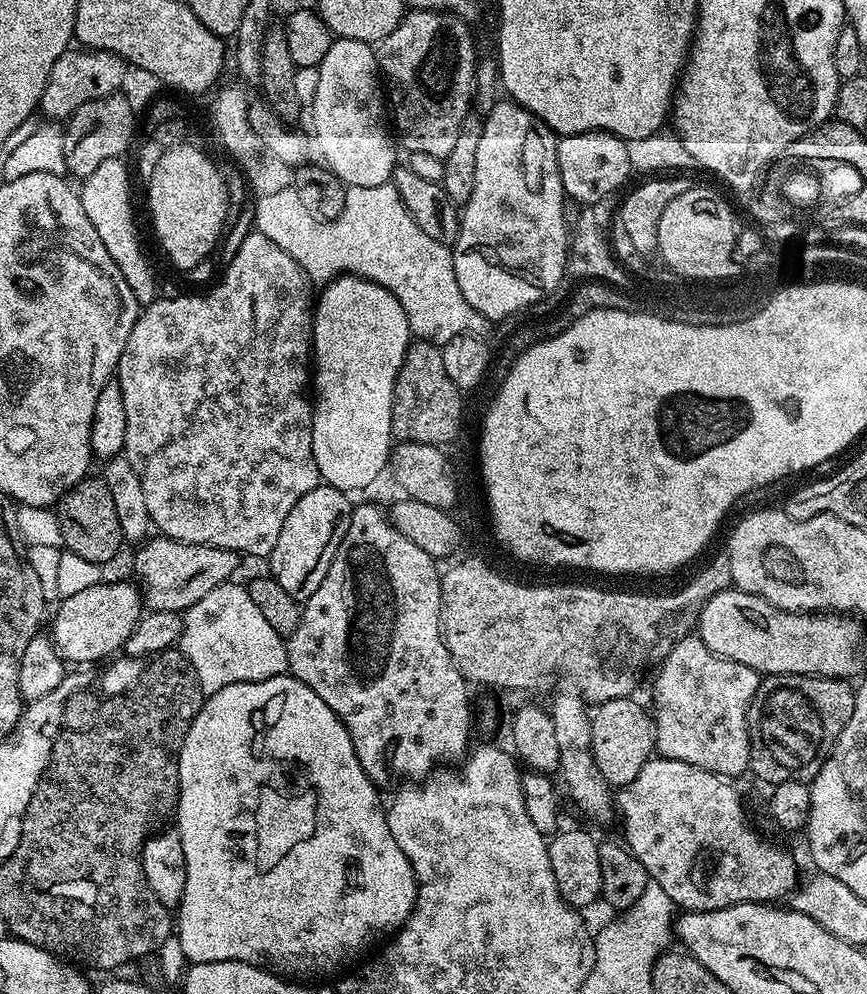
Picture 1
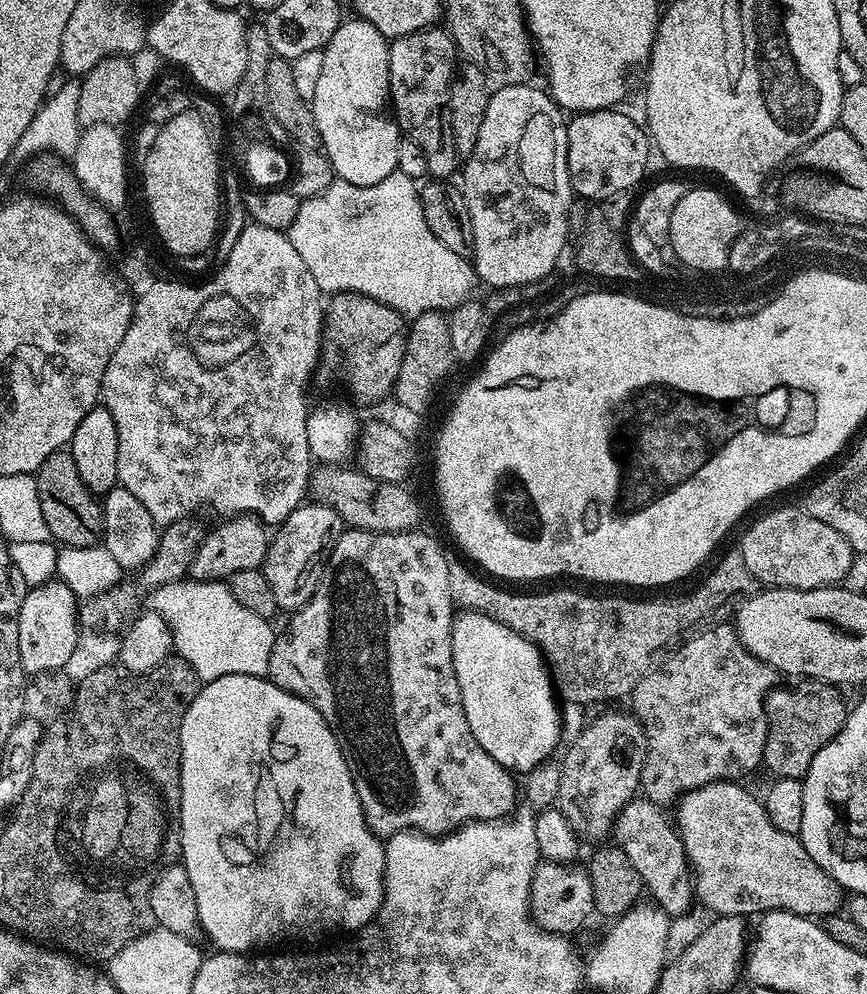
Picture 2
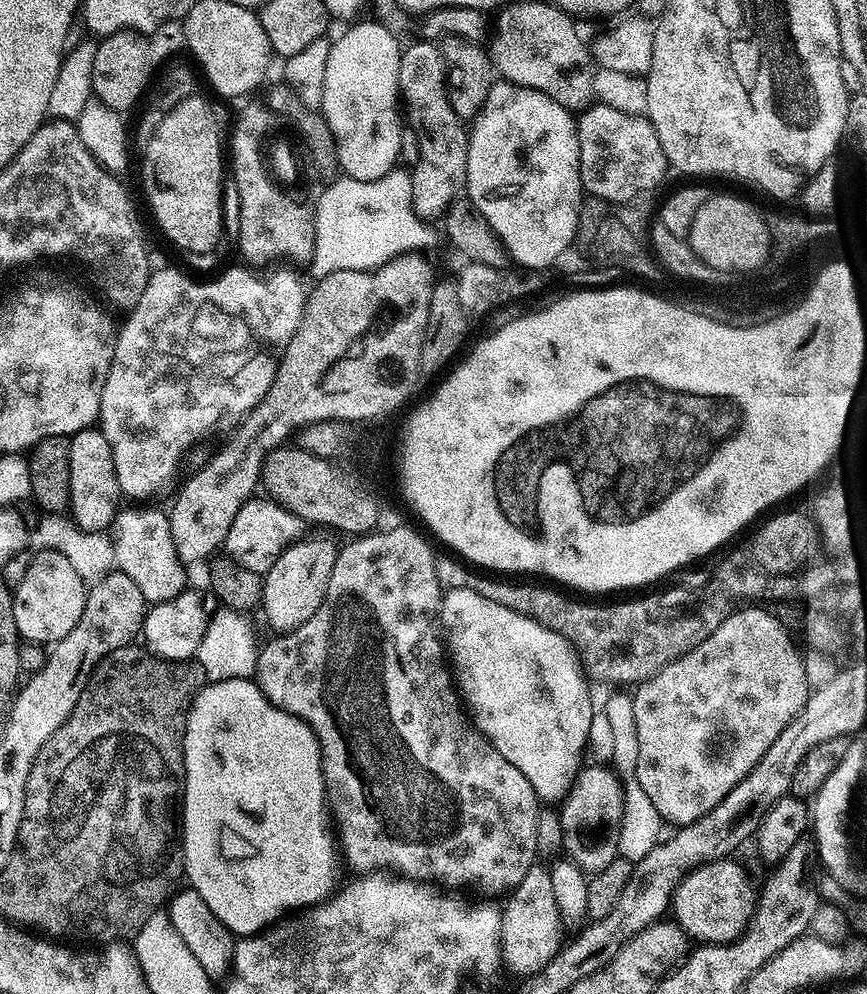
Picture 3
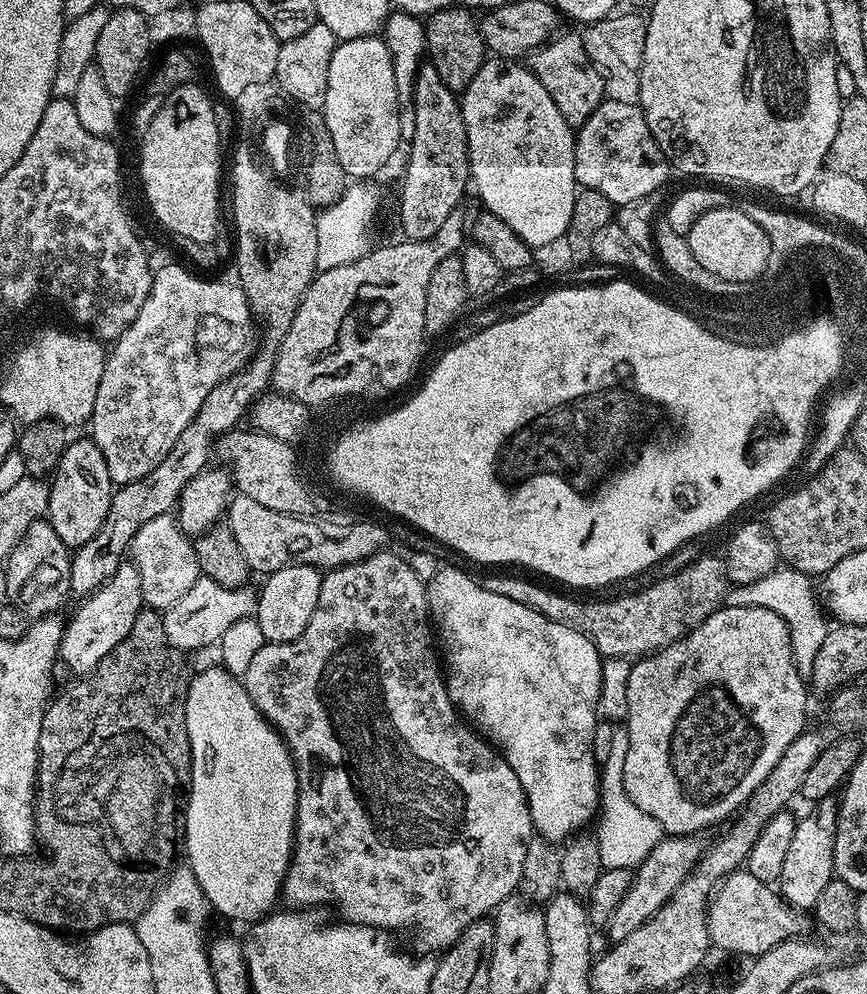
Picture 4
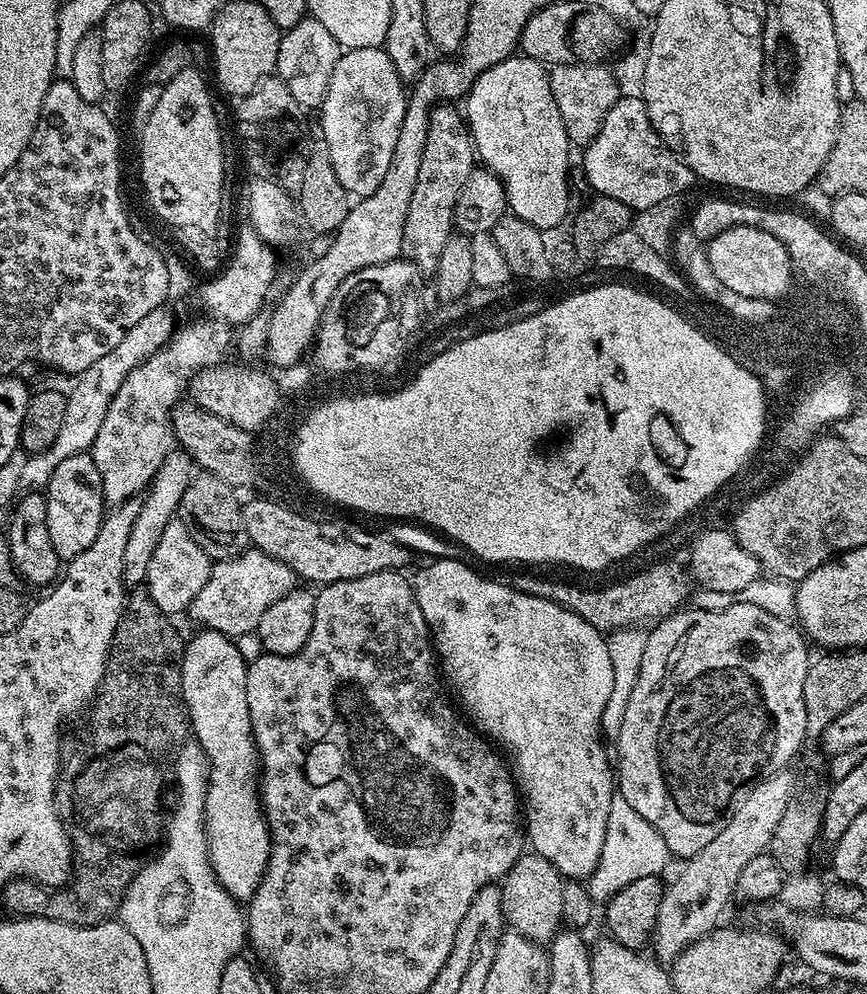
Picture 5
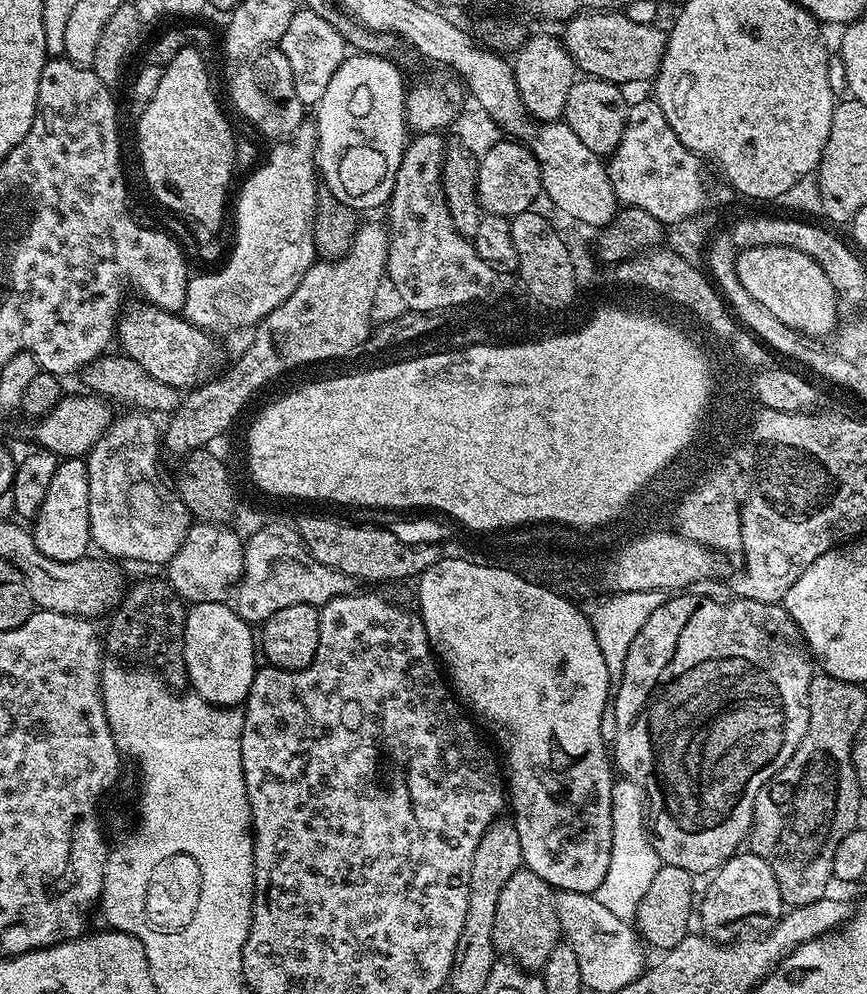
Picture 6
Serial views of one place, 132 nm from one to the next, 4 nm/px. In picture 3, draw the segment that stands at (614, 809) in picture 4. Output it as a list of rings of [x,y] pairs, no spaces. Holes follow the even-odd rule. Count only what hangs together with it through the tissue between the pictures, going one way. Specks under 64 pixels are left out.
[[[622,690],[610,695],[602,704],[602,711],[611,725],[611,733],[613,733],[613,751],[611,758],[611,765],[613,771],[620,777],[623,786],[623,814],[622,822],[619,828],[619,850],[617,855],[623,859],[635,864],[641,861],[653,849],[653,846],[659,843],[660,827],[662,821],[658,810],[655,809],[654,804],[647,797],[646,792],[642,790],[641,783],[638,782],[636,776],[637,762],[638,762],[638,732],[634,719],[633,700],[629,693]]]

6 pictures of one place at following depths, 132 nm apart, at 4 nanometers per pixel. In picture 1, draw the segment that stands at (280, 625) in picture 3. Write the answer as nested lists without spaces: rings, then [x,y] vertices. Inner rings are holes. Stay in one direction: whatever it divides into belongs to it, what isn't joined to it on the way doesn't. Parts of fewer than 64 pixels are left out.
[[[321,482],[310,494],[302,494],[302,498],[294,502],[294,510],[286,514],[278,543],[266,557],[266,564],[272,579],[297,602],[308,600],[310,594],[322,586],[322,578],[326,578],[326,570],[330,570],[330,562],[334,562],[334,554],[338,554],[338,546],[348,533],[354,507],[353,501],[348,500],[351,500],[349,493]]]

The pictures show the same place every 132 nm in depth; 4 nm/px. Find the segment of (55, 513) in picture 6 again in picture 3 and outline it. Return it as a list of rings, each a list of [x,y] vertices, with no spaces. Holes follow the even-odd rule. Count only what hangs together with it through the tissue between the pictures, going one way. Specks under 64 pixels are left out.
[[[93,426],[76,432],[68,440],[70,446],[70,516],[77,527],[86,532],[103,533],[111,529],[122,493],[118,474],[114,470],[114,454],[99,427]]]

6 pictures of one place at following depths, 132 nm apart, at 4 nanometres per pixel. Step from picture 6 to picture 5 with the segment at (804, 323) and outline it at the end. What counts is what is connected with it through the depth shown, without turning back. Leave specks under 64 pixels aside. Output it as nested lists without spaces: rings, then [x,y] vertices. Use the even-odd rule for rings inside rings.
[[[734,226],[708,242],[708,257],[710,270],[714,270],[722,286],[745,298],[776,302],[784,298],[788,287],[793,287],[794,269],[786,246],[782,246],[774,234],[766,234],[766,230],[758,230],[754,226]]]

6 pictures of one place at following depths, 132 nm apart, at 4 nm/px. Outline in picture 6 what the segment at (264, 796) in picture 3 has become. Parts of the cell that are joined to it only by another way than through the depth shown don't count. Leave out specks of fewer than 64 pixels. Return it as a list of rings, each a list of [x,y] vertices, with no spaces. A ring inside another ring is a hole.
[[[223,599],[191,605],[184,618],[184,661],[191,691],[206,702],[222,708],[243,705],[254,682],[258,665],[254,650],[258,647],[253,625],[238,615]]]

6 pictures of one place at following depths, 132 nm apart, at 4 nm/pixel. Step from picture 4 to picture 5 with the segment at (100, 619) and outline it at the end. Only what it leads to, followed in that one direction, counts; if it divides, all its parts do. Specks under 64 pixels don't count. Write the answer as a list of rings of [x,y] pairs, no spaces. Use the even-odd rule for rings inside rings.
[[[173,450],[162,458],[162,466],[158,466],[158,474],[148,483],[146,491],[143,493],[138,518],[134,518],[134,526],[130,530],[130,538],[126,542],[124,554],[124,583],[128,586],[140,586],[148,579],[148,563],[150,558],[154,558],[154,546],[166,530],[166,526],[171,520],[177,519],[182,494],[190,486],[194,478],[194,465],[192,455],[183,450]]]

